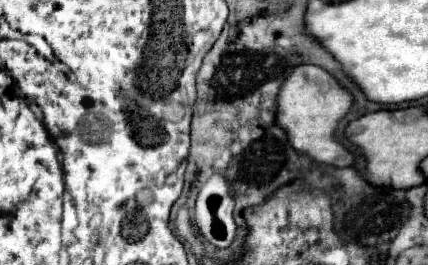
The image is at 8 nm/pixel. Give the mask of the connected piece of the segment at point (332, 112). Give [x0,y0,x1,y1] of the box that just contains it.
[276,66,354,168]

